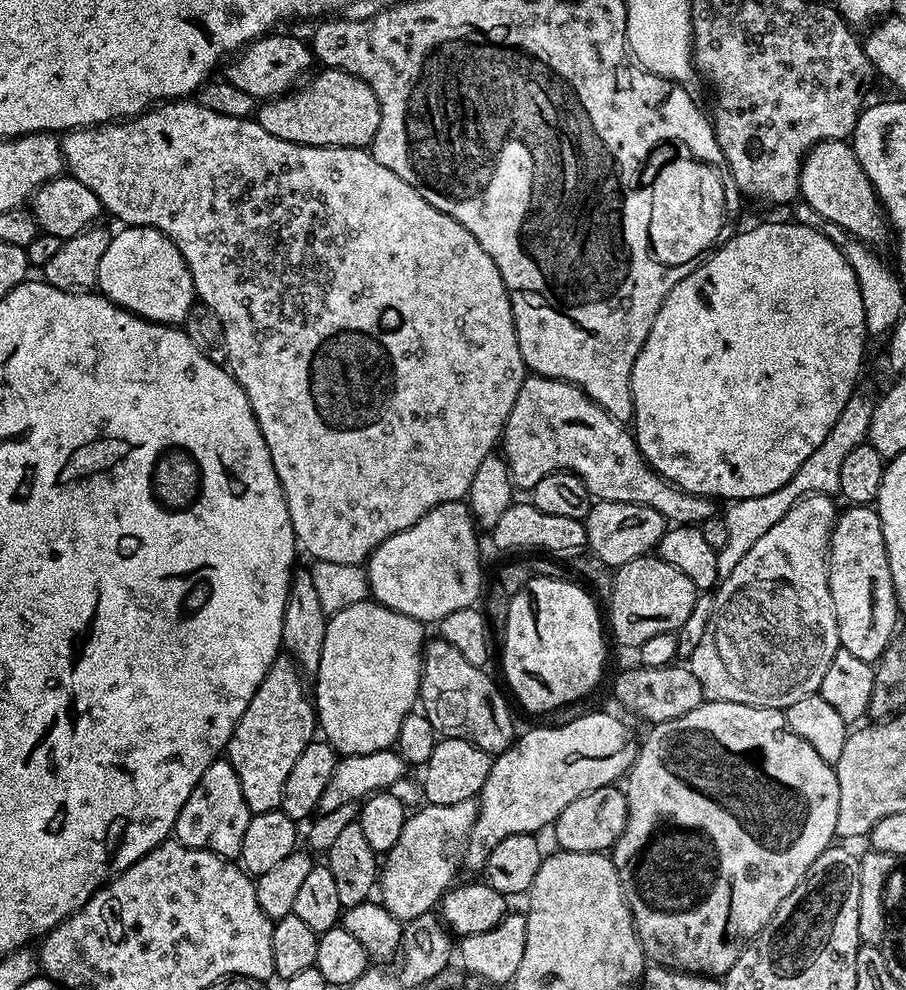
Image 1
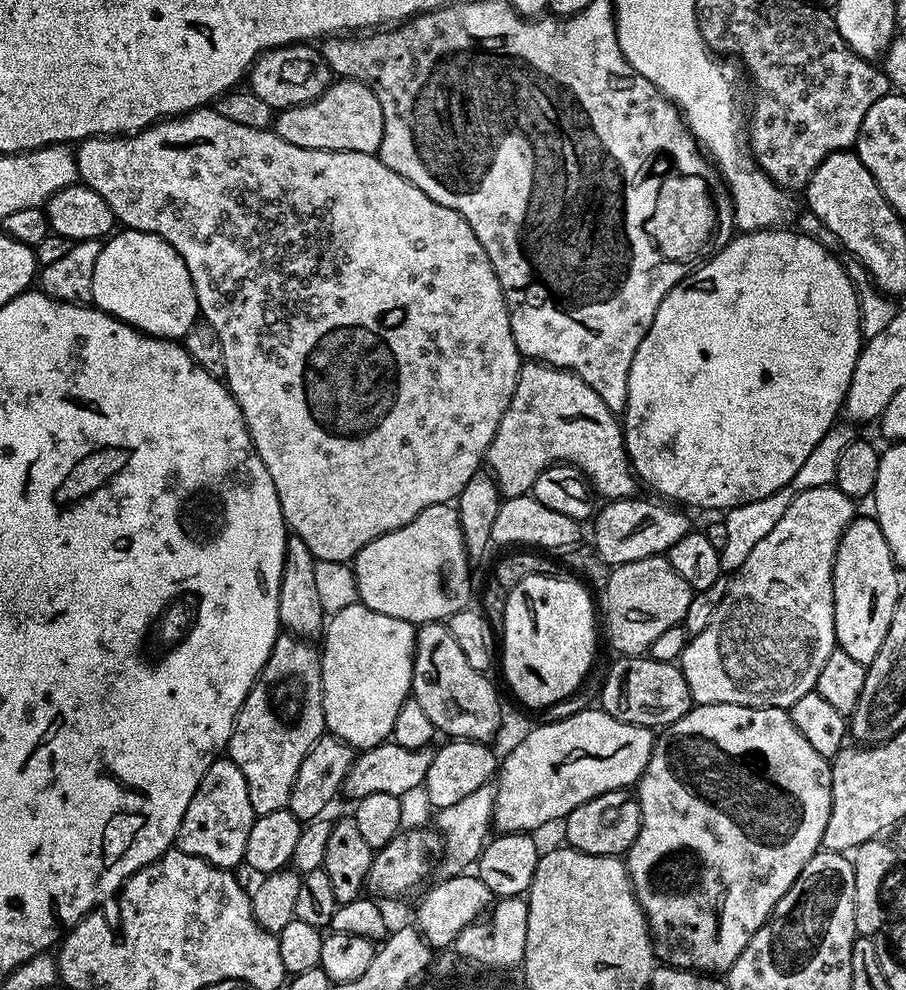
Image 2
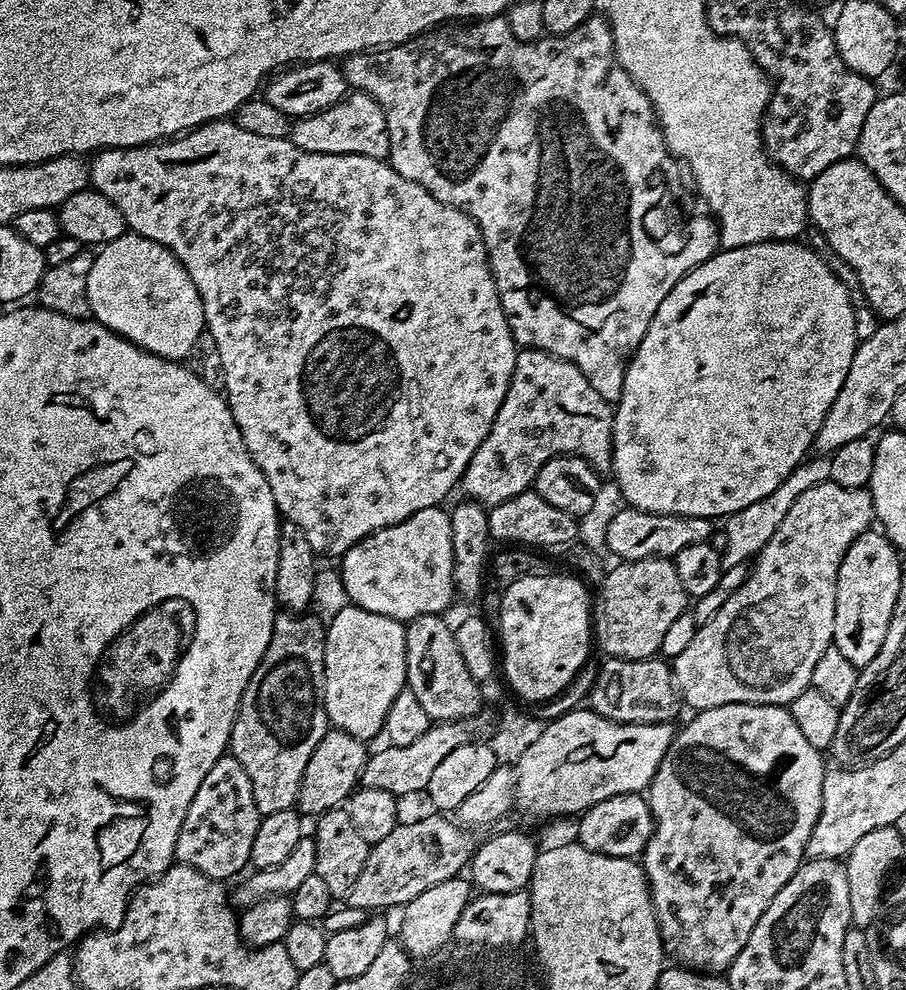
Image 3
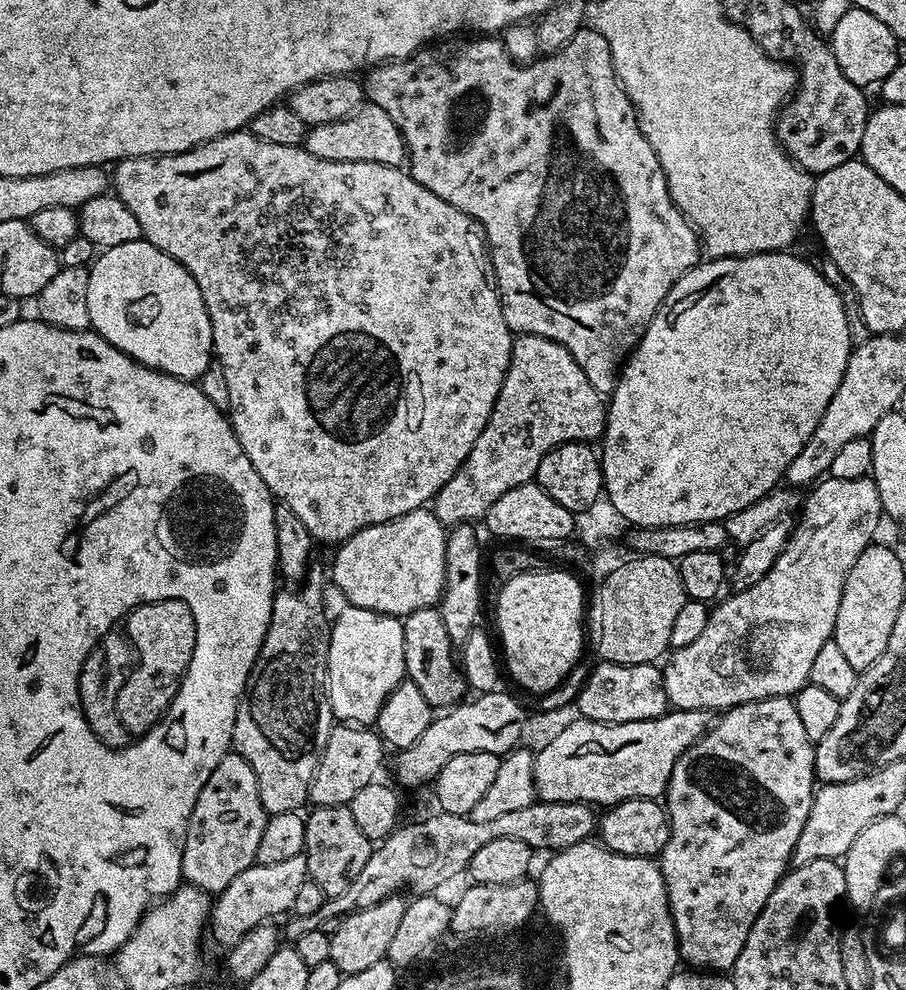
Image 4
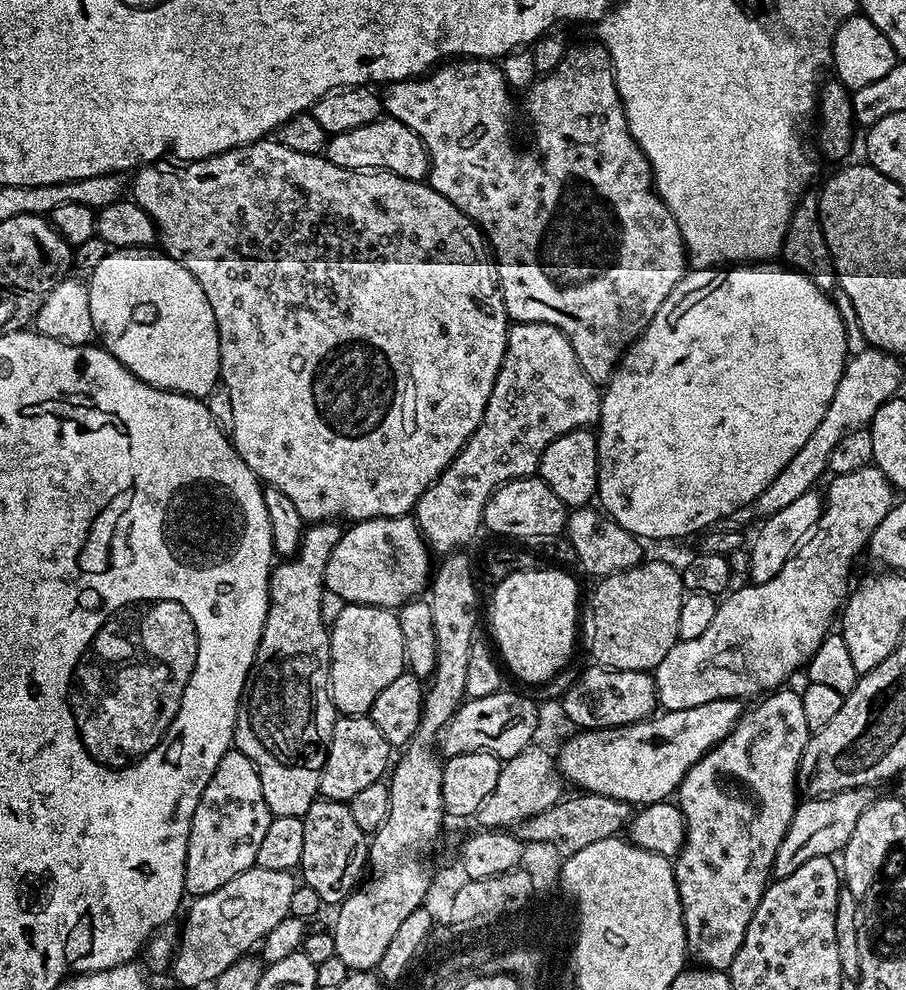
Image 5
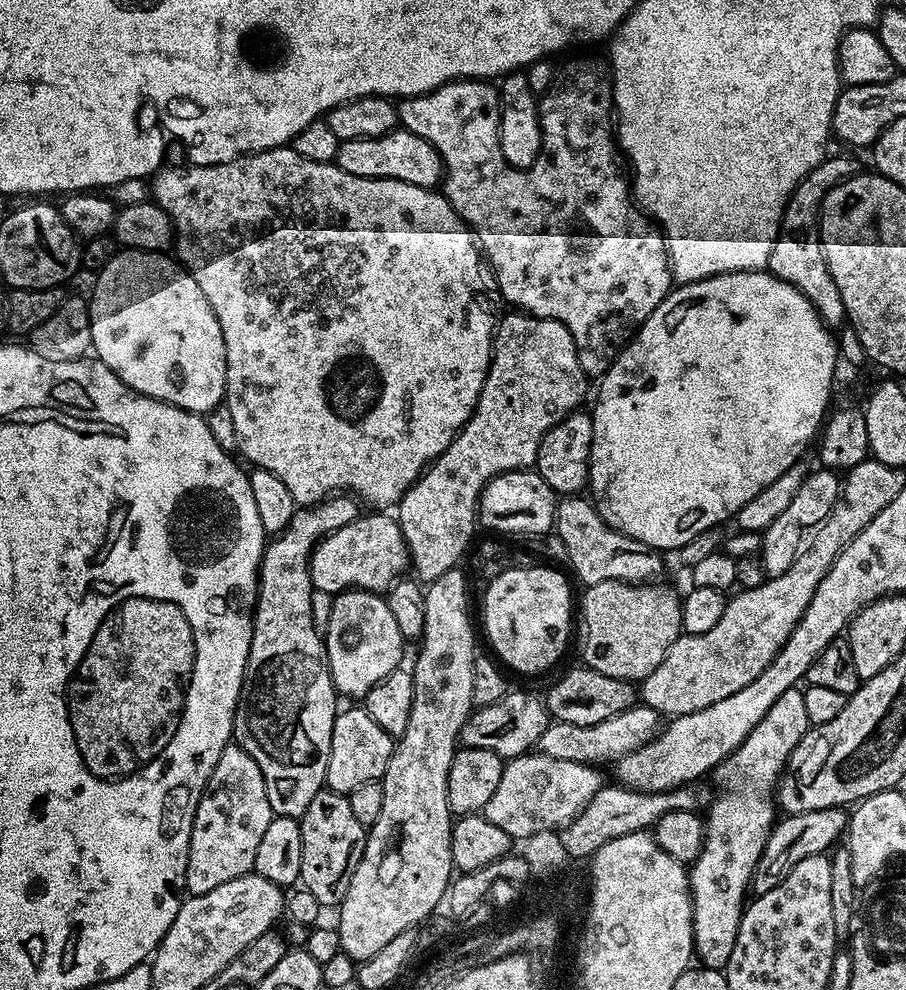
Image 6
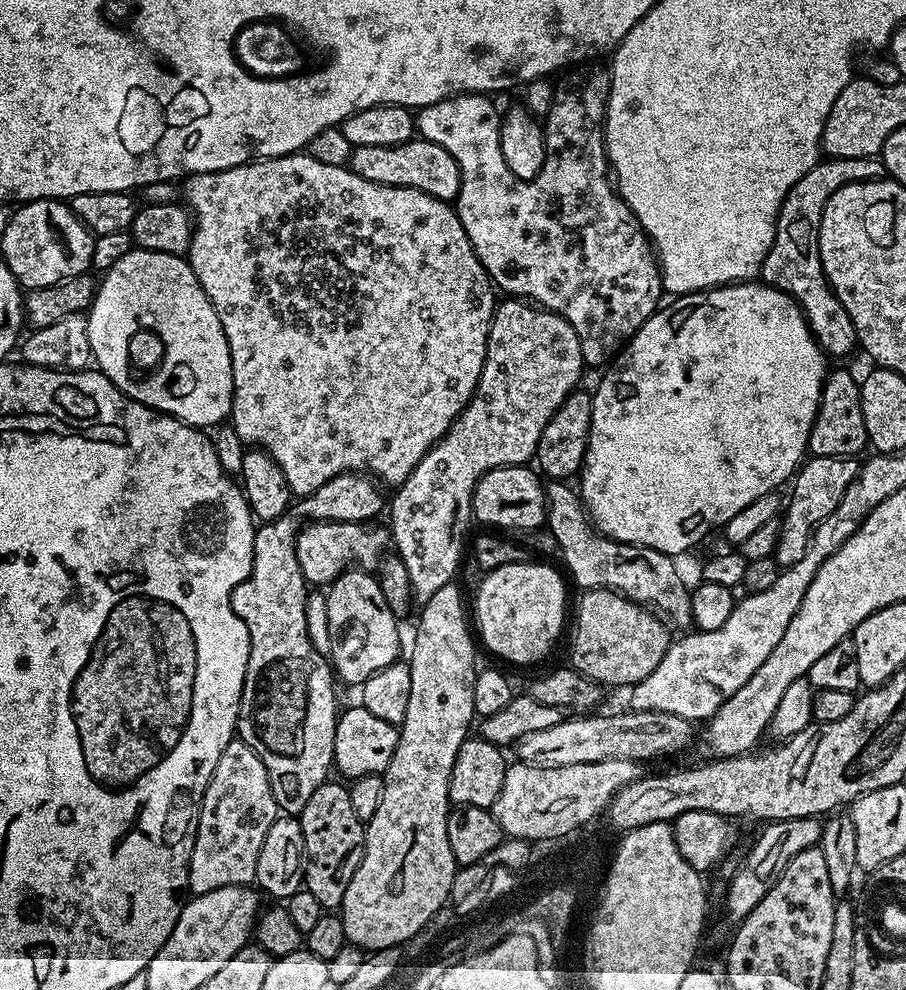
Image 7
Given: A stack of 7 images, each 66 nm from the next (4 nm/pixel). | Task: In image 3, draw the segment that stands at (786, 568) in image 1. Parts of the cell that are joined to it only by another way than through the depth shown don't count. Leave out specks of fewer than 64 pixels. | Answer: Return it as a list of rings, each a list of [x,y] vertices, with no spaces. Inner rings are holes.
[[[829,479],[824,484],[812,486],[810,490],[805,490],[798,495],[798,498],[794,500],[794,504],[790,506],[790,510],[787,511],[786,516],[782,519],[782,522],[777,524],[777,529],[773,536],[766,542],[759,555],[755,557],[746,582],[742,582],[742,586],[738,586],[738,590],[734,590],[734,594],[730,594],[730,598],[726,598],[726,602],[722,605],[722,610],[718,610],[718,614],[714,614],[705,624],[697,627],[694,634],[694,642],[690,642],[690,646],[686,646],[686,650],[682,650],[682,654],[678,654],[671,661],[672,679],[676,682],[676,690],[680,694],[681,701],[687,707],[689,704],[692,710],[726,706],[727,704],[792,705],[794,698],[798,698],[798,694],[802,694],[810,687],[814,666],[818,662],[818,658],[822,658],[824,651],[832,644],[834,606],[836,605],[836,587],[838,586],[838,566],[842,566],[842,558],[846,558],[846,550],[850,550],[850,542],[854,542],[854,538],[858,538],[858,534],[867,532],[873,527],[875,514],[876,511],[872,505],[872,495],[868,493],[867,488],[838,486],[833,480]]]

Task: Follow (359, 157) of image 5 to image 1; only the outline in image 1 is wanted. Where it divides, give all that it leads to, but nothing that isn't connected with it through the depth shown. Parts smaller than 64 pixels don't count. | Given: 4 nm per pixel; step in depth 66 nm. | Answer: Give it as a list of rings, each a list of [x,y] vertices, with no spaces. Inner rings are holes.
[[[325,67],[320,71],[324,72],[317,71],[291,94],[261,103],[254,113],[255,119],[266,134],[286,142],[319,148],[367,149],[380,125],[380,107],[374,90],[362,78],[340,68]]]

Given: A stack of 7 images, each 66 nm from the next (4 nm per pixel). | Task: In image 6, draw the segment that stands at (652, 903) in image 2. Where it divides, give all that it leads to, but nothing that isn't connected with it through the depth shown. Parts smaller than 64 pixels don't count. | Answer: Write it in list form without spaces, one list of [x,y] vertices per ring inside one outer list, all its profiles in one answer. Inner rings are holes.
[[[799,687],[786,690],[786,694],[782,694],[782,698],[778,698],[778,702],[774,702],[774,706],[770,706],[770,710],[766,710],[766,716],[748,734],[740,746],[727,756],[721,764],[717,765],[711,773],[710,780],[716,783],[716,788],[720,793],[712,800],[712,805],[708,808],[708,816],[703,817],[704,821],[704,844],[700,848],[698,858],[693,860],[688,868],[688,888],[692,892],[692,946],[694,956],[703,967],[723,969],[728,965],[730,958],[730,950],[734,950],[734,942],[738,938],[738,926],[740,919],[744,917],[746,907],[746,899],[744,895],[749,895],[750,885],[752,883],[752,875],[758,866],[758,858],[762,858],[762,850],[766,846],[766,842],[772,833],[772,826],[778,819],[778,805],[776,802],[776,786],[780,783],[780,776],[784,773],[788,766],[788,755],[798,746],[798,742],[802,742],[804,735],[808,733],[810,725],[806,718],[806,698],[803,691]]]

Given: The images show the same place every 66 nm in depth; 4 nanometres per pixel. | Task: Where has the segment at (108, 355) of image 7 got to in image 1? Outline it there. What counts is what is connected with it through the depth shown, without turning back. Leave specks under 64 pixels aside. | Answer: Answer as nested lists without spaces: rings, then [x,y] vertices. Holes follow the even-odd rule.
[[[124,226],[111,237],[98,264],[96,284],[108,300],[143,320],[183,325],[194,303],[192,275],[184,256],[166,234],[151,226]]]

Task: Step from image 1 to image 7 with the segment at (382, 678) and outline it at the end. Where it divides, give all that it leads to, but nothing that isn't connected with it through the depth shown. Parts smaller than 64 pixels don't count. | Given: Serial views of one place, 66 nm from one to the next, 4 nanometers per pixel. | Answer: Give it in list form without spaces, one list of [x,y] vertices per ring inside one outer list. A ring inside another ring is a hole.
[[[349,570],[338,579],[332,581],[326,588],[327,621],[330,634],[330,662],[335,673],[348,684],[359,686],[366,678],[370,678],[378,670],[397,663],[400,652],[400,628],[398,617],[392,613],[382,595],[382,586],[379,579],[368,570]]]

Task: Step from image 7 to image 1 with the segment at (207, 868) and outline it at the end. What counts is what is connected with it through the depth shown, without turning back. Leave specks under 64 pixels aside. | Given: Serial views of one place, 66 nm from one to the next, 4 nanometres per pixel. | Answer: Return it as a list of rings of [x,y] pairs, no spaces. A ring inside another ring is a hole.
[[[218,758],[208,767],[206,774],[198,778],[198,786],[190,790],[190,798],[186,798],[186,806],[182,806],[176,819],[174,836],[187,848],[236,858],[242,850],[242,838],[246,835],[246,826],[252,821],[253,815],[246,806],[246,798],[242,798],[242,782],[238,782],[234,766],[227,758]]]

